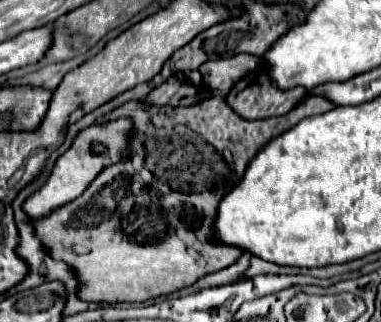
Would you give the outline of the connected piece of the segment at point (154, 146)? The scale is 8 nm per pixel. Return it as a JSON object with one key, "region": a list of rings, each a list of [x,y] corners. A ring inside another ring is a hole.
{"region":[[[233,55],[233,57],[229,57],[229,59],[217,59],[217,61],[203,63],[203,65],[199,67],[199,71],[201,71],[201,75],[203,75],[203,83],[209,85],[209,87],[215,91],[215,95],[213,95],[209,101],[203,101],[203,103],[193,105],[193,107],[169,107],[169,105],[167,105],[167,107],[147,107],[147,105],[143,105],[141,101],[129,101],[129,103],[121,105],[119,109],[115,109],[113,113],[109,113],[109,115],[105,115],[105,117],[101,119],[101,121],[111,121],[111,119],[119,119],[119,117],[133,117],[131,159],[127,159],[127,161],[123,161],[123,163],[115,163],[115,165],[103,169],[103,171],[97,175],[97,179],[87,187],[87,191],[85,191],[81,197],[77,197],[75,201],[67,203],[65,207],[55,209],[53,215],[49,215],[49,217],[35,219],[37,239],[49,249],[51,257],[69,263],[69,265],[77,271],[79,281],[83,281],[83,291],[79,291],[81,299],[85,299],[85,301],[97,301],[97,303],[99,303],[99,301],[105,301],[105,303],[117,303],[117,301],[147,301],[147,299],[153,299],[153,297],[157,297],[157,295],[169,295],[169,293],[173,293],[173,291],[179,291],[179,289],[183,289],[183,287],[189,287],[189,285],[193,285],[199,277],[209,275],[209,273],[215,273],[215,271],[221,271],[221,269],[233,265],[233,263],[243,255],[243,249],[241,249],[241,247],[225,245],[225,243],[219,243],[219,241],[213,239],[213,233],[215,233],[215,231],[213,231],[213,223],[215,223],[215,217],[217,217],[217,209],[219,209],[221,199],[225,197],[225,193],[229,193],[233,187],[237,187],[237,185],[241,183],[241,179],[243,179],[243,175],[245,175],[245,169],[247,169],[249,161],[251,161],[251,159],[257,155],[257,151],[263,149],[271,139],[275,139],[275,137],[279,137],[281,133],[285,133],[287,129],[295,127],[301,119],[305,119],[305,117],[309,117],[309,115],[325,113],[325,111],[331,111],[331,109],[337,107],[337,105],[333,105],[333,101],[329,101],[329,99],[325,99],[325,97],[307,95],[307,97],[305,97],[293,111],[289,111],[287,115],[271,117],[271,119],[261,119],[261,121],[245,121],[243,117],[235,115],[235,113],[231,111],[231,107],[227,107],[227,103],[225,103],[225,93],[227,93],[243,75],[247,75],[247,73],[253,71],[253,69],[257,69],[259,65],[261,65],[261,59],[259,59],[259,57],[253,57],[253,55]],[[179,231],[189,231],[189,233],[199,235],[199,241],[197,241],[195,249],[199,249],[199,251],[203,253],[203,257],[207,259],[207,265],[205,265],[205,267],[199,267],[197,261],[189,255],[189,251],[187,251],[189,247],[187,247],[187,243],[179,237]]]}

